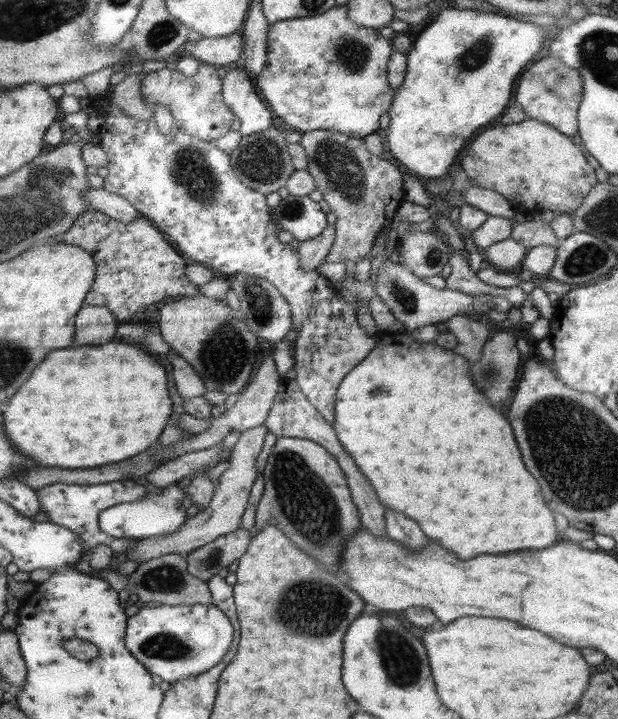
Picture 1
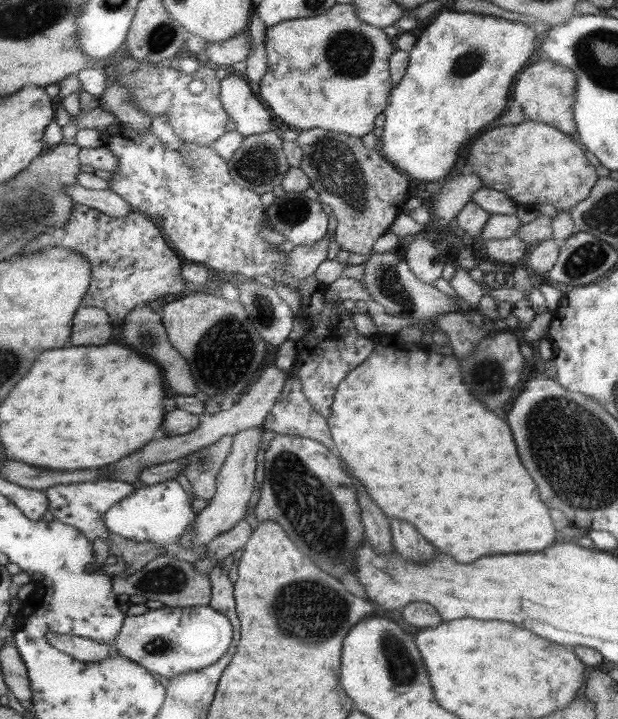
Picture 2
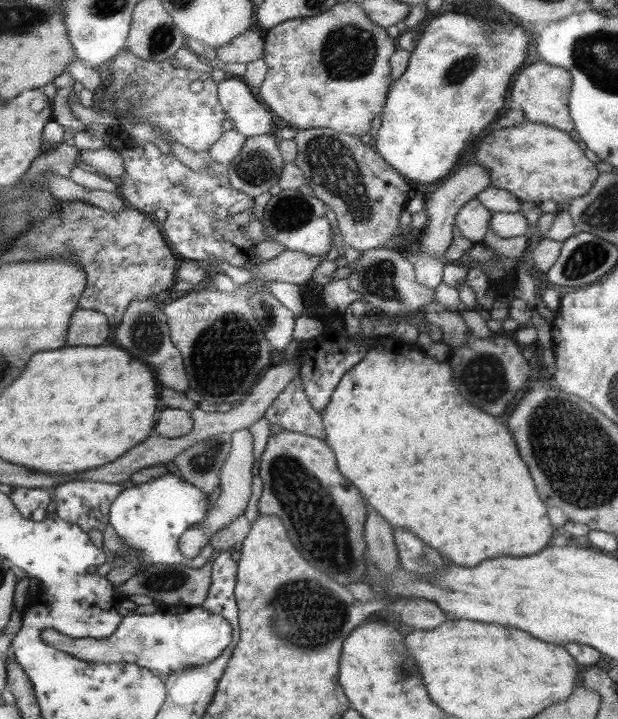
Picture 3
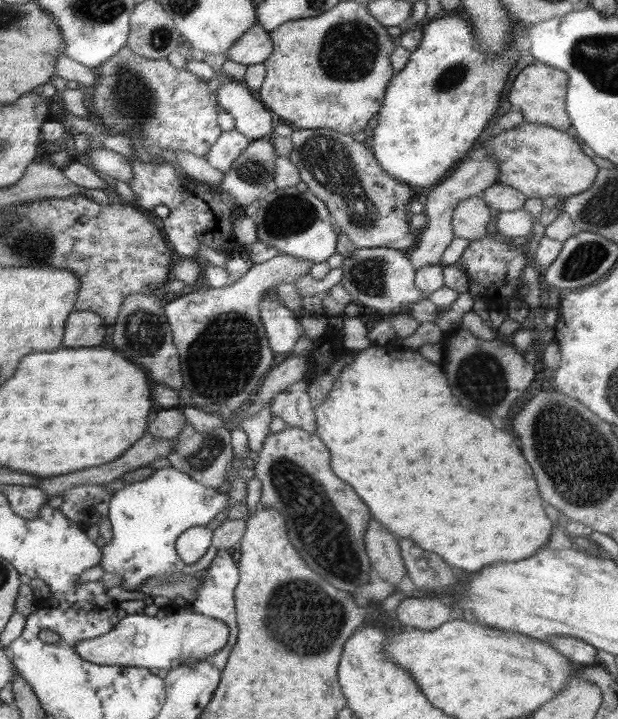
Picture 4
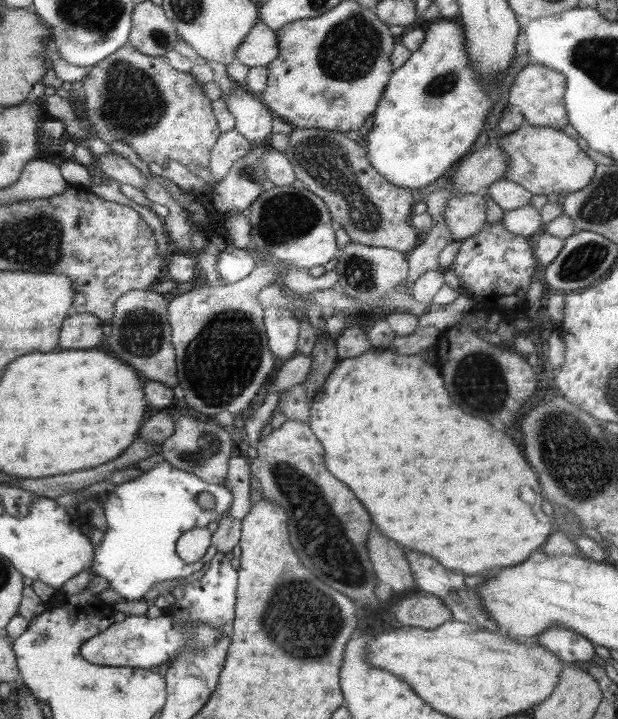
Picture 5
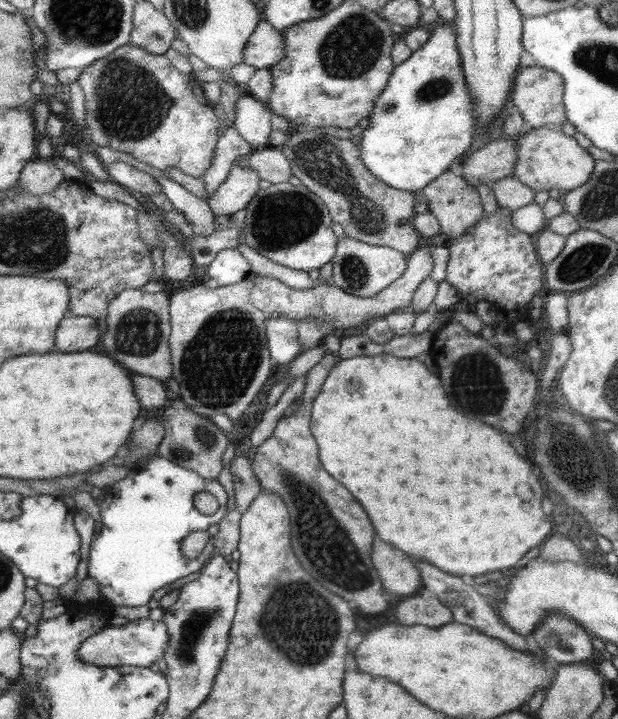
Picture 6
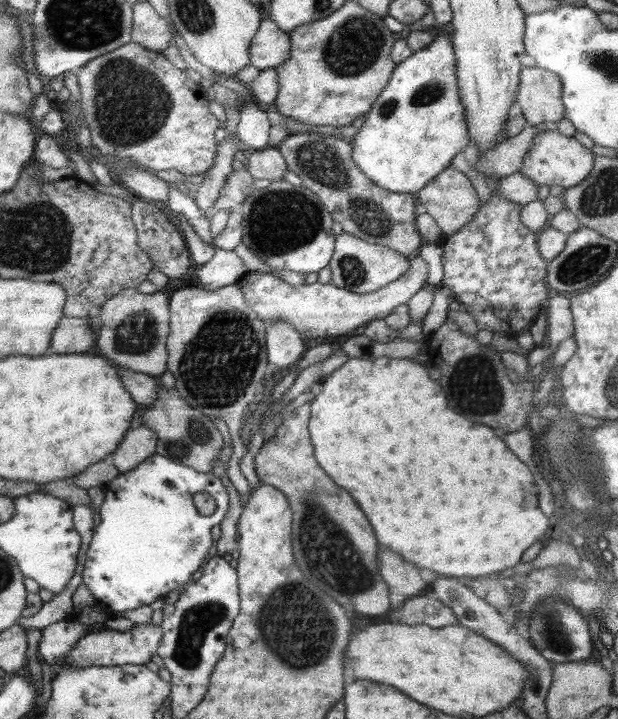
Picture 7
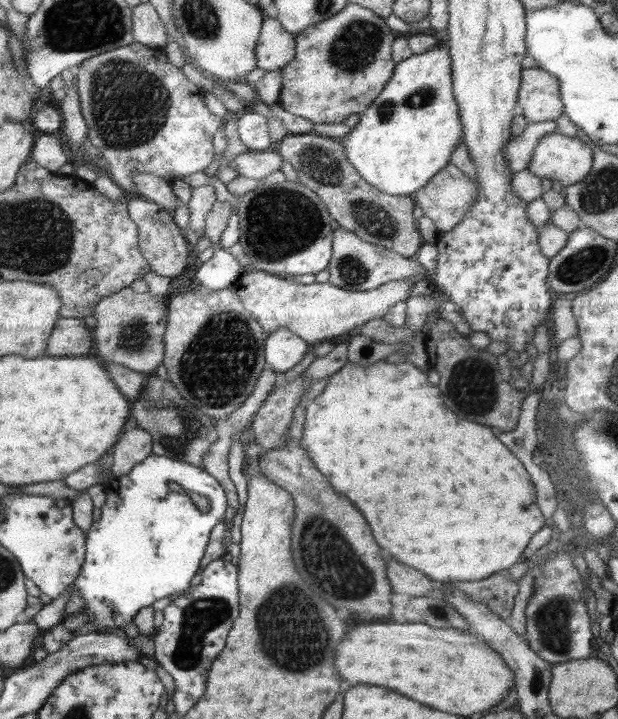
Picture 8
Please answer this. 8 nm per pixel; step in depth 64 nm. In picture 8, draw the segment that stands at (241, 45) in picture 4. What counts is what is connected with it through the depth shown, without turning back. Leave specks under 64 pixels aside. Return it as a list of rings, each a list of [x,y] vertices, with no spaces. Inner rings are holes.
[[[265,18],[256,42],[258,68],[281,70],[296,56],[295,35],[282,27],[276,18]]]

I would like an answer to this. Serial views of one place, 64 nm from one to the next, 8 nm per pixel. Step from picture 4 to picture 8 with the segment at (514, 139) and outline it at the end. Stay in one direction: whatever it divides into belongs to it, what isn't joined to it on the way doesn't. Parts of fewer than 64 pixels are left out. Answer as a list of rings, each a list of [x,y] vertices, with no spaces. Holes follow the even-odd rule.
[[[554,132],[546,134],[546,137],[539,141],[528,169],[538,175],[541,180],[547,177],[552,181],[559,181],[565,188],[574,185],[576,182],[581,182],[590,172],[592,164],[593,153],[585,142],[580,141],[576,137],[569,138]]]

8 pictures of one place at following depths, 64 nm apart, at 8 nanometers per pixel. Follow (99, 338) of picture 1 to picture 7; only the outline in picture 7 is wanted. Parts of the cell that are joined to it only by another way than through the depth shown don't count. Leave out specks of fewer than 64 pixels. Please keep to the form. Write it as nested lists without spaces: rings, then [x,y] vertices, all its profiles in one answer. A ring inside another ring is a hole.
[[[63,316],[50,339],[50,352],[56,354],[87,353],[94,346],[96,333],[89,318]]]

